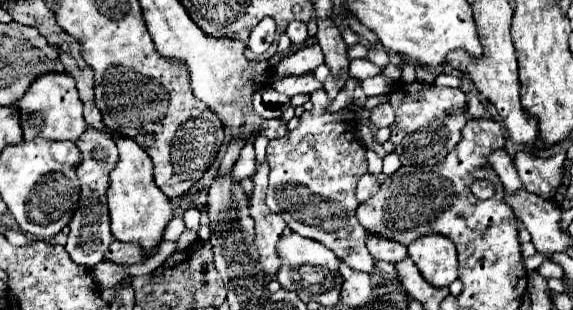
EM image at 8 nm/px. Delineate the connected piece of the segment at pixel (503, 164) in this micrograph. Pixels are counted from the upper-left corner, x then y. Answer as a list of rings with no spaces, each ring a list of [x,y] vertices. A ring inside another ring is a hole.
[[[502,148],[494,150],[488,160],[490,160],[492,168],[496,170],[496,174],[500,176],[506,192],[516,192],[516,190],[522,188],[522,182],[516,176],[516,168],[512,166],[512,158],[510,158],[510,154],[506,150],[502,150]]]

